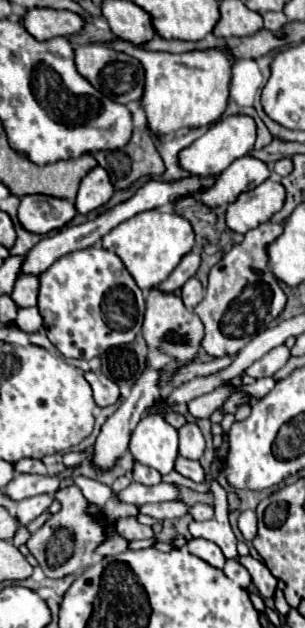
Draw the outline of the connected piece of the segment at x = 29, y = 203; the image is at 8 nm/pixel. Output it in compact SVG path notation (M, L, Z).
M26 195L20 199L18 221L20 225L38 235L46 235L54 229L62 229L76 215L74 203L66 199L46 195Z

